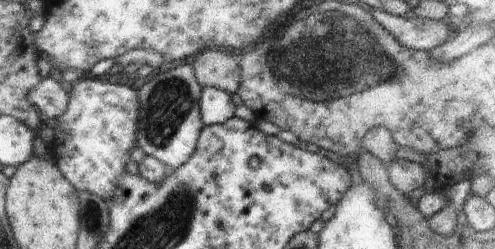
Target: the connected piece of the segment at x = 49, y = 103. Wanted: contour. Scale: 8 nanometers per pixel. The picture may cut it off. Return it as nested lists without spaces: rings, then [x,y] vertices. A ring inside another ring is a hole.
[[[48,77],[27,93],[27,100],[43,119],[54,119],[66,109],[67,94],[60,83]]]

